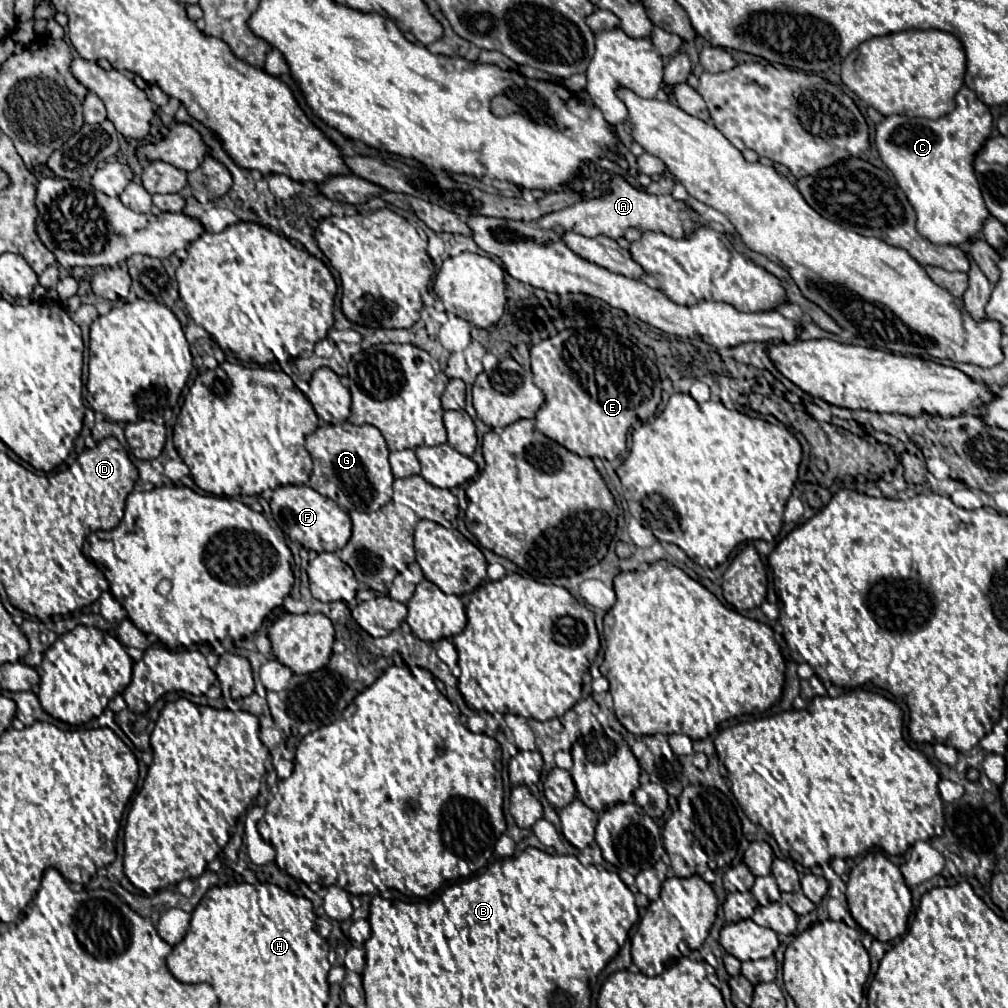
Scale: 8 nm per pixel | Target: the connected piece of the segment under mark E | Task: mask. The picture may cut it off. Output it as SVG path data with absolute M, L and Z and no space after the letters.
M591 324L583 330L563 330L531 350L535 386L545 394L545 404L537 412L537 428L577 456L615 460L625 450L627 432L633 422L653 416L661 402L661 378L653 360L649 360L629 338L623 338L617 332L607 332L607 328Z

